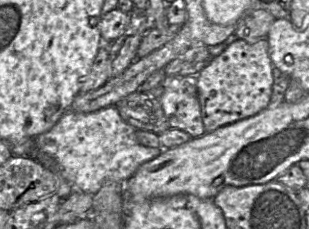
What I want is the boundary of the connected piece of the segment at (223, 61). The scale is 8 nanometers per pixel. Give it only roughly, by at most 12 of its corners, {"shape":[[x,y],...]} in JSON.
{"shape":[[235,38],[197,77],[205,131],[268,107],[266,38]]}

